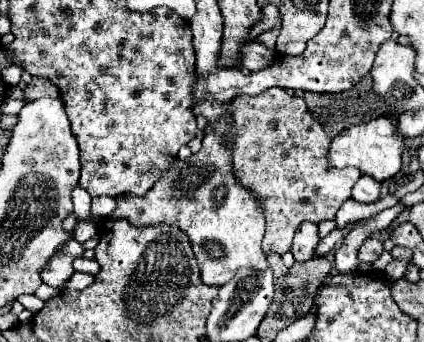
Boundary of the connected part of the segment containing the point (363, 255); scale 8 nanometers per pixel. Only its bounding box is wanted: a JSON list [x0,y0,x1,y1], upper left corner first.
[357,238,383,264]

